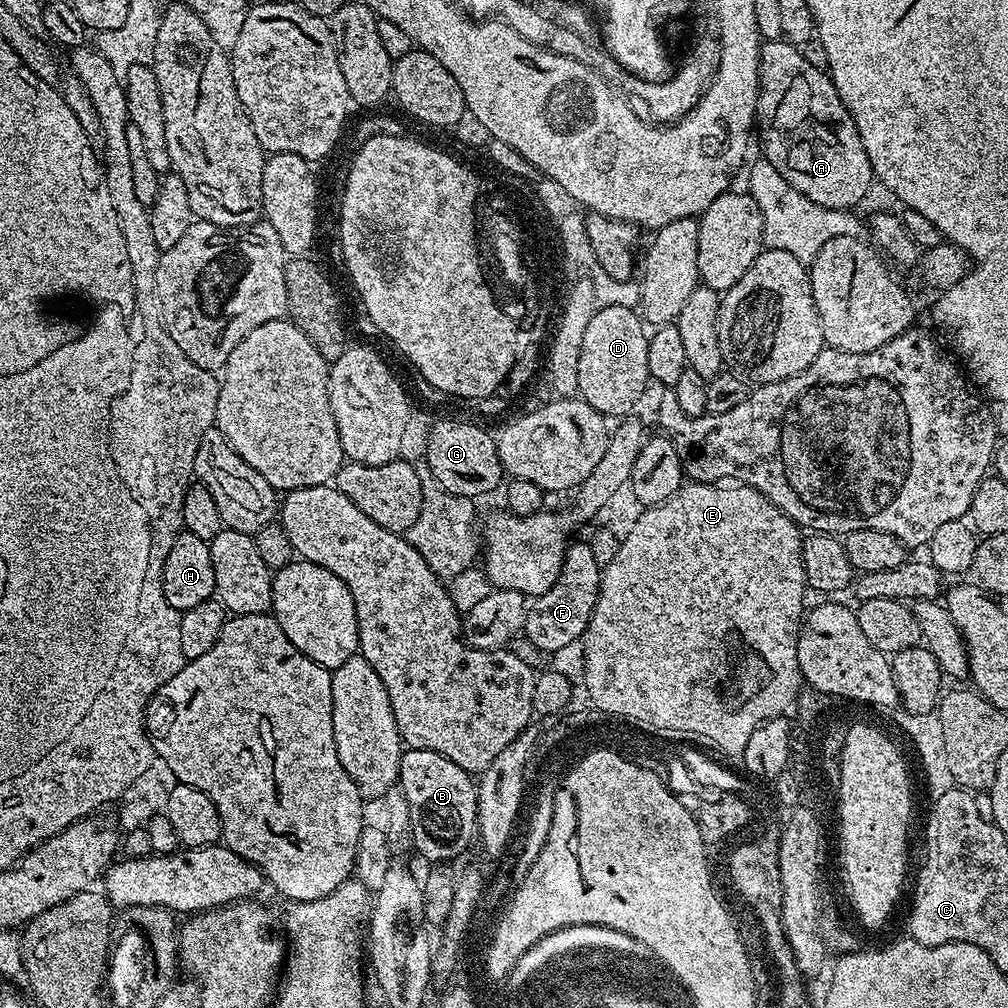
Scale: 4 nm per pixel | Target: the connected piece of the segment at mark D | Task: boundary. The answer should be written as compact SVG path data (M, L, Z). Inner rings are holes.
M621 305L601 307L586 328L578 363L578 396L605 418L631 413L638 394L649 378L646 350L649 333L643 319L633 309Z

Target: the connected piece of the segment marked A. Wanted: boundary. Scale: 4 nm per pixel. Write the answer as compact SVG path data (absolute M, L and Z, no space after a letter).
M783 38L764 40L760 46L760 93L755 127L758 129L758 140L760 136L760 144L764 147L763 159L769 160L774 170L778 170L778 174L794 186L794 190L802 190L802 194L806 194L810 202L818 202L818 206L855 209L855 204L874 185L866 146L862 146L858 126L854 126L854 118L850 118L842 98L838 98L831 76L823 68L810 66L803 51Z

